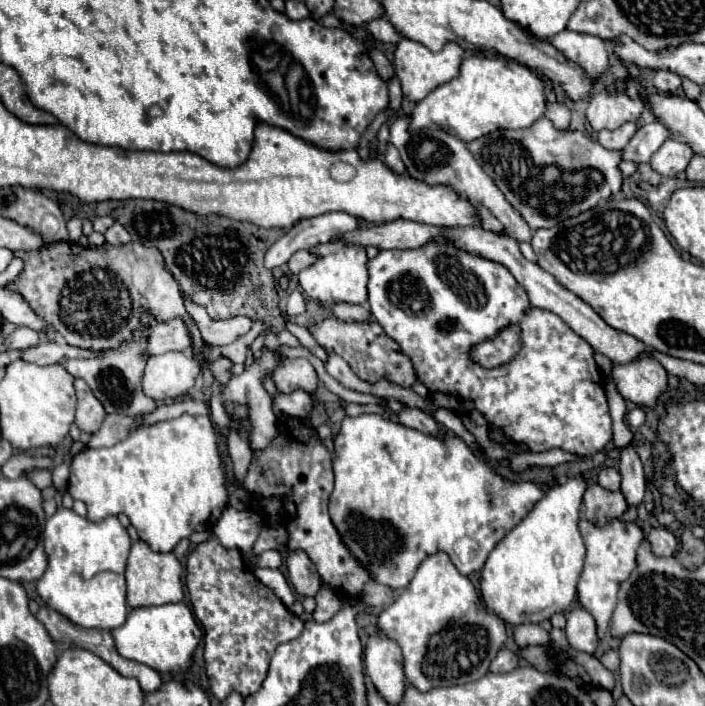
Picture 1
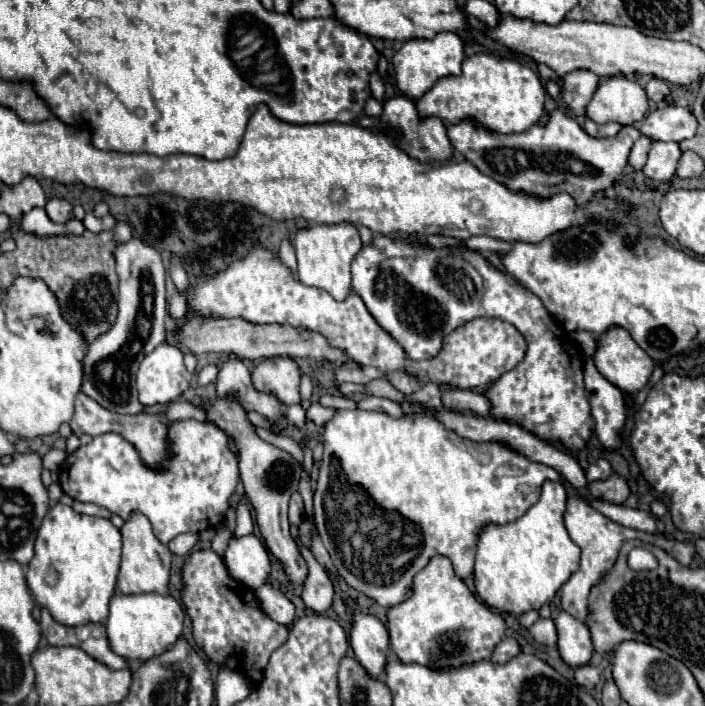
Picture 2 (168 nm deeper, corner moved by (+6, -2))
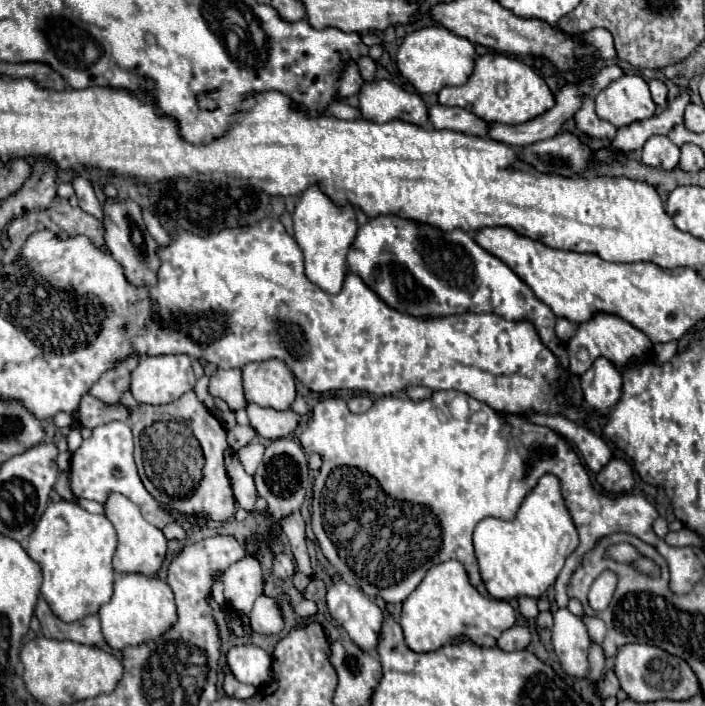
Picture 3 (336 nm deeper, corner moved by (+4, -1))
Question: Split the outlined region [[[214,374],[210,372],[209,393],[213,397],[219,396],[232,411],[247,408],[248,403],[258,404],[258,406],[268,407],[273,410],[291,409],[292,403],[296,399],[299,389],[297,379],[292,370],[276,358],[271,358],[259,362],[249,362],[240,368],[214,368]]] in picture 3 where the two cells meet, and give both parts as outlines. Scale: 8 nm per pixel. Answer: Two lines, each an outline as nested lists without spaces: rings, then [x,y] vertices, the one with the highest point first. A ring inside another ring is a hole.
[[[271,358],[249,362],[241,369],[247,402],[278,411],[291,409],[299,384],[284,362]]]
[[[216,367],[214,370],[214,374],[209,374],[209,393],[226,401],[232,411],[247,408],[249,402],[244,392],[242,369]]]

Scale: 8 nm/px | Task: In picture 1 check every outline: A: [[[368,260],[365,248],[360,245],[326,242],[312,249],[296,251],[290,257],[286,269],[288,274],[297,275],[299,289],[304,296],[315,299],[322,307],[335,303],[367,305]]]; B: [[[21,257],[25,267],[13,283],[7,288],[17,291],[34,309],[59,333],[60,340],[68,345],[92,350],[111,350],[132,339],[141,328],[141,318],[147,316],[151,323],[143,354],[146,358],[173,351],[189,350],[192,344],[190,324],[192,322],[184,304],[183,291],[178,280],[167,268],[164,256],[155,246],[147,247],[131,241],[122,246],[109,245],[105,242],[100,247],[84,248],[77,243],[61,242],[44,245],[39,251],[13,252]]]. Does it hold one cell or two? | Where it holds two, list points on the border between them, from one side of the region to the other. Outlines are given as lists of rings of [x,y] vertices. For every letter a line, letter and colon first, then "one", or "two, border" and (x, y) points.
A: two, border (310, 250), (317, 256), (317, 259), (296, 274)
B: two, border (189, 317), (165, 320), (154, 323), (151, 326)

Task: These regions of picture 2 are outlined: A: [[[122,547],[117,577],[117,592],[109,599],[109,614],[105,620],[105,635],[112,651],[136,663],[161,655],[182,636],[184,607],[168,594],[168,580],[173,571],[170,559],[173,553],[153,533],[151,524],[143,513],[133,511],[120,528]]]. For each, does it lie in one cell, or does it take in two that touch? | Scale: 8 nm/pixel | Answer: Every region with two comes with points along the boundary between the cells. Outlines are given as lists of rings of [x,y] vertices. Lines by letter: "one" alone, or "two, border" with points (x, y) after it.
A: two, border (117, 592), (136, 593), (154, 591), (167, 594)

